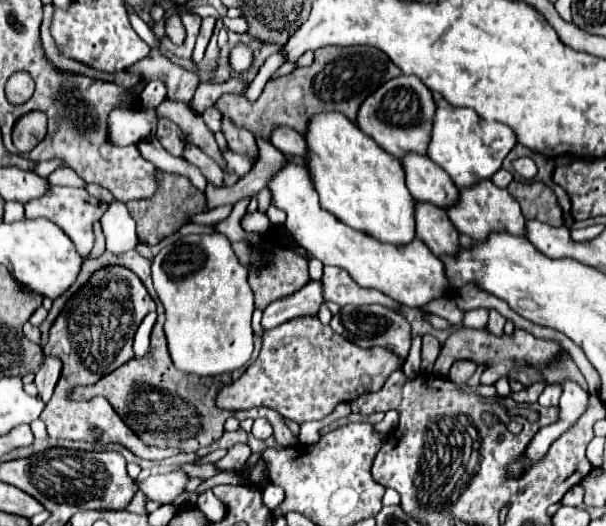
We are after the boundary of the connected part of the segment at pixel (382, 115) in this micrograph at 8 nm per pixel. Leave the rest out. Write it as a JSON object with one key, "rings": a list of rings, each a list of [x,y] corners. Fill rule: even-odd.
{"rings":[[[398,76],[382,84],[358,110],[358,126],[372,136],[380,148],[402,160],[406,154],[426,156],[428,138],[432,138],[432,118],[436,116],[436,102],[432,92],[416,76]]]}

